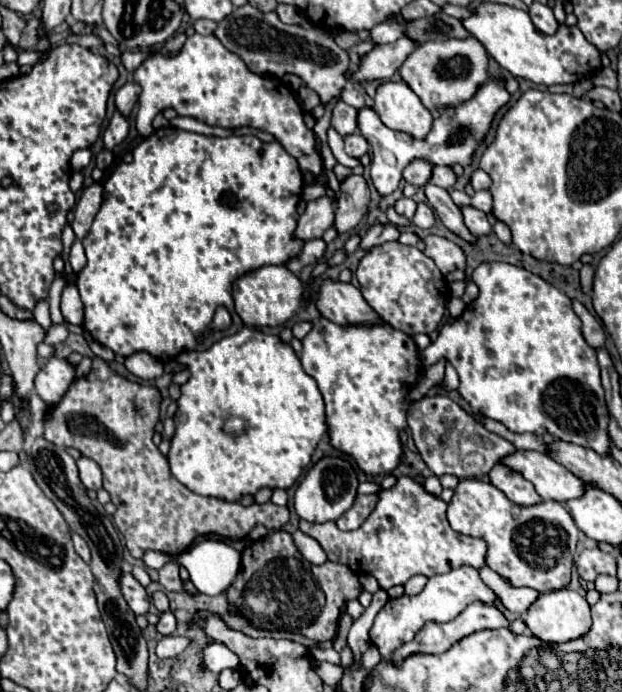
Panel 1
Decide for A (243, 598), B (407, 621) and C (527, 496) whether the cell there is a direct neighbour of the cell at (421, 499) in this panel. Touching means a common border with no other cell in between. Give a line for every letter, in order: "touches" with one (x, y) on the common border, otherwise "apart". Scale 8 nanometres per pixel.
A: touches (344, 565)
B: touches (454, 568)
C: apart

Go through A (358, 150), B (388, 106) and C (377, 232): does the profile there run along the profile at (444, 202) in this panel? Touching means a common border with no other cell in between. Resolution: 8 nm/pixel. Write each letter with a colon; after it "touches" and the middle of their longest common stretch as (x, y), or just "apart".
A: apart
B: apart
C: apart

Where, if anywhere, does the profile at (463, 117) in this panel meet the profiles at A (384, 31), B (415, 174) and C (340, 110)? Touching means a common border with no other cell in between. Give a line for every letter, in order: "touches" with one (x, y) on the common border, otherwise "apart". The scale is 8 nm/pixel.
A: apart
B: touches (413, 161)
C: touches (356, 121)

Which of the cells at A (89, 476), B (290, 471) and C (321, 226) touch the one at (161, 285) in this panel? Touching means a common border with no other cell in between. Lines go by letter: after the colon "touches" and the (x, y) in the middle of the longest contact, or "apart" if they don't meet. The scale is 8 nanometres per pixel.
A: apart
B: touches (210, 346)
C: touches (295, 230)

